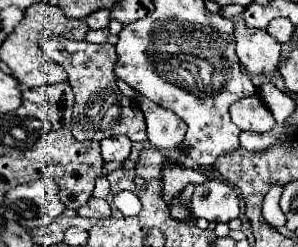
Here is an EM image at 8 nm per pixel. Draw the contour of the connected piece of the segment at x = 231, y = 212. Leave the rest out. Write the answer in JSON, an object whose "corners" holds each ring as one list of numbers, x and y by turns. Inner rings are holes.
{"corners":[[212,179,196,185,192,193,192,213,194,217,204,217,208,221,228,223,240,215,238,195,226,181]]}

